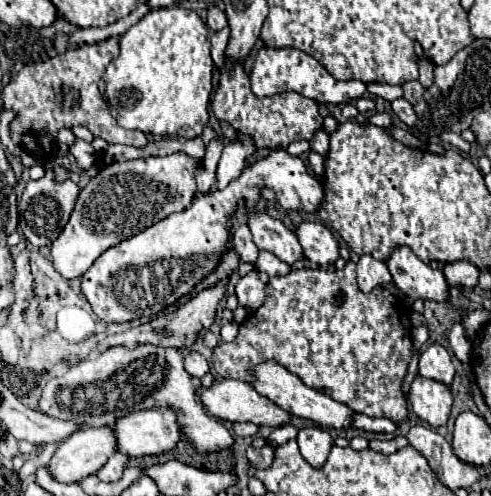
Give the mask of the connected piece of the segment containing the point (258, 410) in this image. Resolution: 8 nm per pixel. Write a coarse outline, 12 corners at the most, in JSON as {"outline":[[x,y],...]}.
{"outline":[[245,381],[201,387],[209,415],[279,427],[291,417]]}

